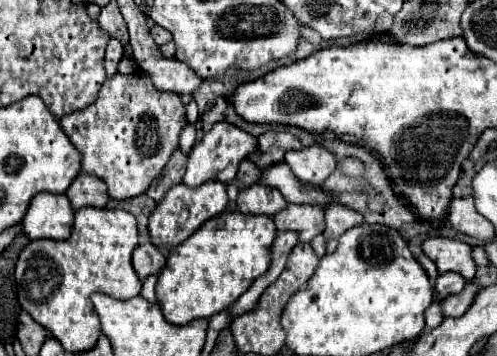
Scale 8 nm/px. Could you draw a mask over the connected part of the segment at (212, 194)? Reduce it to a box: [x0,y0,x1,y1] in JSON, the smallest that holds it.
[148,181,228,249]

